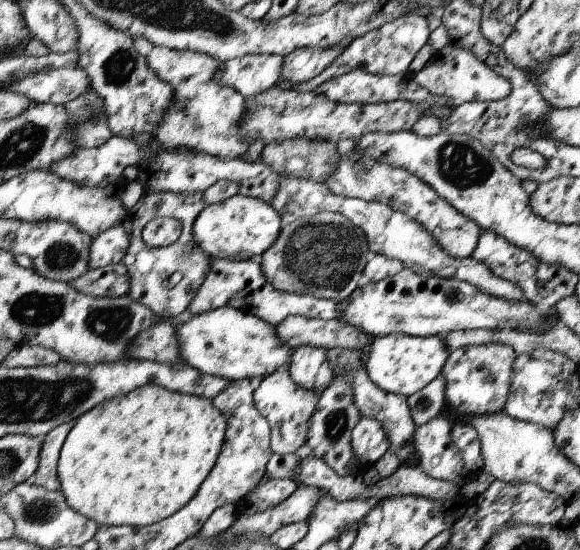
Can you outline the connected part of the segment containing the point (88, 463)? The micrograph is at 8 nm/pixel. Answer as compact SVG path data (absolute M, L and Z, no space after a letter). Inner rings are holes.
M156 384L140 386L126 395L118 396L99 403L96 407L93 407L90 411L87 411L75 420L74 427L72 427L70 433L66 436L59 457L57 474L61 485L60 489L65 495L66 503L72 509L75 509L87 518L94 520L100 527L146 527L155 524L156 522L161 522L163 519L174 515L179 509L182 509L196 495L196 493L198 493L200 486L204 483L204 480L208 477L210 471L212 471L212 468L220 455L226 428L226 417L211 399L192 394L173 392Z

